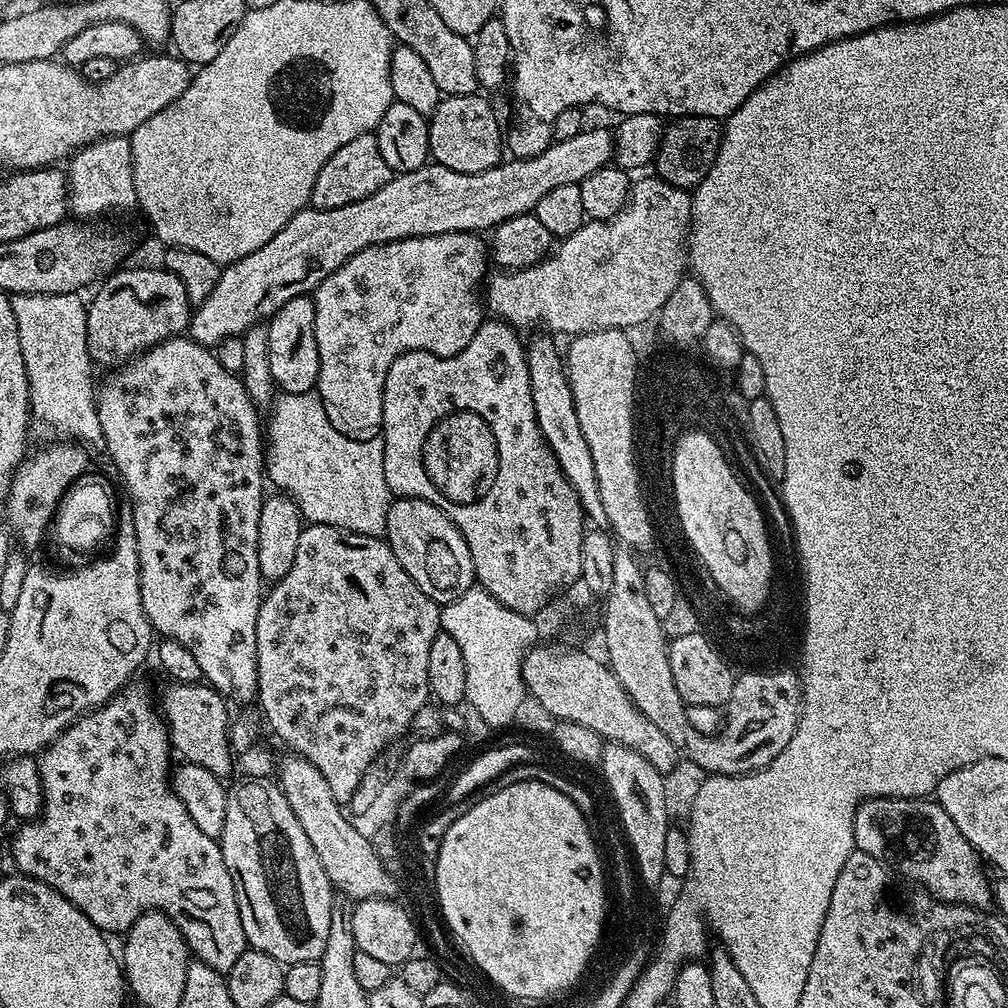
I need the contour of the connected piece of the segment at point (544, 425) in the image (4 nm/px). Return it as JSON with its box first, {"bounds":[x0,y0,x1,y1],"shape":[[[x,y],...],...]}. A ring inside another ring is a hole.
{"bounds":[526,335,608,526],"shape":[[[543,335],[534,337],[526,344],[530,398],[534,398],[534,414],[538,418],[540,433],[544,435],[549,450],[560,463],[564,477],[578,494],[587,523],[592,526],[604,526],[607,525],[608,519],[602,506],[602,498],[598,494],[598,474],[594,474],[594,458],[590,455],[590,445],[582,434],[582,426],[578,426],[578,410],[574,410],[574,394],[570,390],[566,360],[561,349],[560,352],[556,349],[556,344],[552,341],[555,339],[551,335]]]}

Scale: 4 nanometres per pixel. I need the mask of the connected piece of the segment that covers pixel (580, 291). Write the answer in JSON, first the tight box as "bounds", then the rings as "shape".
{"bounds":[482,174,692,338],"shape":[[[655,174],[644,176],[640,181],[631,185],[628,193],[628,203],[624,205],[617,216],[609,220],[588,220],[581,228],[574,230],[574,234],[563,237],[555,245],[553,251],[549,252],[544,259],[539,260],[537,264],[529,268],[517,268],[515,270],[500,270],[497,271],[497,276],[493,275],[487,281],[488,293],[483,293],[482,300],[488,308],[493,317],[504,321],[506,324],[511,324],[516,330],[528,328],[531,324],[536,324],[541,320],[545,324],[547,331],[552,334],[561,332],[565,338],[573,336],[580,336],[584,332],[593,332],[594,330],[606,330],[607,328],[619,328],[621,330],[633,330],[639,324],[644,324],[648,319],[655,317],[662,310],[662,306],[666,302],[666,298],[670,298],[670,294],[674,294],[674,286],[678,286],[680,280],[685,279],[686,276],[686,249],[688,246],[688,234],[692,227],[692,197],[685,189],[678,186],[670,186],[670,182],[661,180]]]}

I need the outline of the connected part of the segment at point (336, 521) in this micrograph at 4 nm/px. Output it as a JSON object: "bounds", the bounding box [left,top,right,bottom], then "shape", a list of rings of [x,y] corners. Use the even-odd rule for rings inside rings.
{"bounds":[266,391,394,536],"shape":[[[315,391],[303,392],[302,394],[292,394],[290,392],[280,392],[273,399],[270,405],[272,411],[272,421],[266,424],[266,476],[269,481],[272,480],[277,484],[277,489],[283,490],[288,496],[295,501],[300,509],[300,514],[308,524],[325,524],[326,526],[334,526],[341,528],[347,532],[354,534],[362,534],[363,536],[384,536],[386,530],[386,514],[394,499],[394,494],[390,490],[390,486],[386,482],[386,470],[384,469],[384,440],[373,438],[371,440],[355,440],[346,434],[342,434],[338,430],[334,430],[334,426],[330,426],[330,418],[326,418],[326,410],[324,404]]]}

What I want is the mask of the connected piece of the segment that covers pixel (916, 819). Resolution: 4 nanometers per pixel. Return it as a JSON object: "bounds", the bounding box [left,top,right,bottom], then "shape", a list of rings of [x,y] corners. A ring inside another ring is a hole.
{"bounds":[852,796,994,910],"shape":[[[883,796],[877,800],[861,801],[852,819],[852,843],[855,851],[870,854],[870,858],[884,865],[885,869],[893,873],[901,872],[906,879],[913,880],[916,883],[914,885],[947,904],[964,904],[966,907],[984,910],[987,904],[989,906],[993,903],[994,884],[991,879],[988,881],[984,873],[985,865],[980,853],[964,837],[962,830],[954,826],[954,818],[950,818],[950,814],[946,814],[946,810],[942,810],[935,799],[891,800],[889,796]]]}

